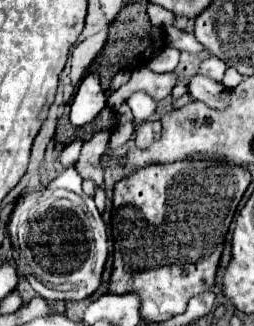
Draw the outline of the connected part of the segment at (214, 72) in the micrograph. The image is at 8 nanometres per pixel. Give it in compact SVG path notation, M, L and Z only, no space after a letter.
M209 56L209 58L205 58L205 60L201 62L197 74L201 74L201 76L209 76L209 78L221 82L225 70L227 70L227 64L225 64L223 60L219 60L217 56Z

